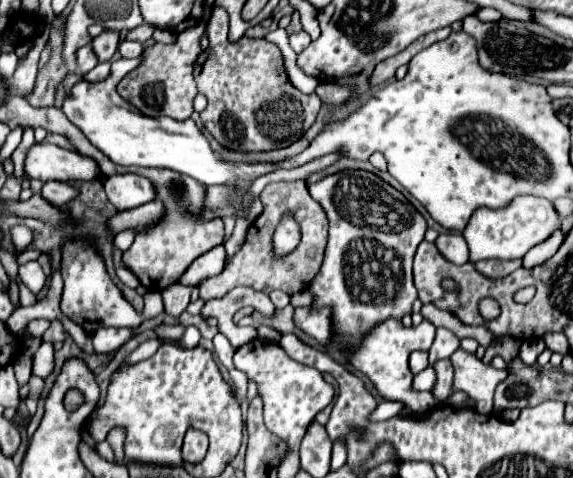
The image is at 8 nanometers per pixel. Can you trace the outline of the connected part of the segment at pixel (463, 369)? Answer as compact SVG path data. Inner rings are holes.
M461 348L453 352L451 364L455 370L451 394L465 392L477 402L477 412L489 414L493 410L493 390L507 376L507 370L487 366L475 354L467 354Z

